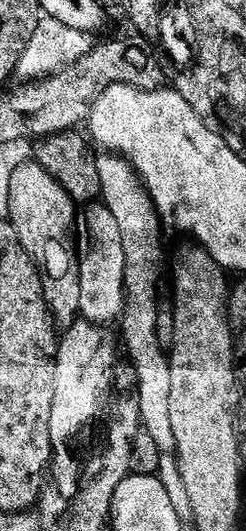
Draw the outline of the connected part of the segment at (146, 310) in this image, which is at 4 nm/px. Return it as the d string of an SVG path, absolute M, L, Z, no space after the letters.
M103 154L97 159L97 170L101 174L101 200L105 207L113 214L114 221L117 222L118 229L121 230L121 246L125 250L125 282L123 283L123 314L121 317L121 325L123 324L123 344L127 347L127 356L135 363L135 380L139 383L139 393L137 393L137 399L139 402L139 415L138 419L143 422L141 424L142 431L148 432L152 436L153 441L162 450L167 450L172 447L171 439L173 438L173 428L169 426L169 374L171 373L171 362L168 355L163 352L159 346L159 338L157 336L157 324L159 322L159 279L164 279L165 268L163 272L163 240L159 237L159 224L161 225L161 217L158 212L155 211L155 204L152 202L150 195L143 183L139 179L139 173L131 167L122 157L118 157L114 154Z

